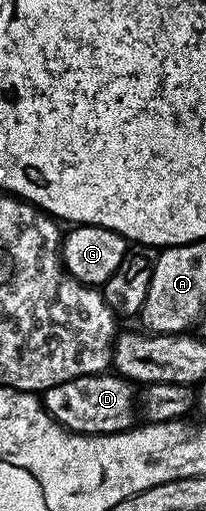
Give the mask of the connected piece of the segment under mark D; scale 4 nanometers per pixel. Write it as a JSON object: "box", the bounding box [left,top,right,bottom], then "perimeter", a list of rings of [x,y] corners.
{"box":[43,373,139,435],"perimeter":[[[116,373],[84,375],[43,392],[43,402],[49,415],[75,435],[114,435],[134,426],[139,415],[139,395],[134,384]]]}

